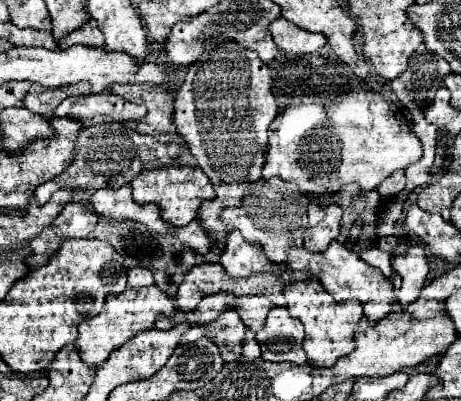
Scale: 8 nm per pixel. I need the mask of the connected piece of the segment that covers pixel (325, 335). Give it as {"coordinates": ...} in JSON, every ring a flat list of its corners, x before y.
{"coordinates":[[305,280,305,282,291,282,285,286,287,310,291,316,299,318,305,326,305,340,303,350,307,352,307,364,313,366,331,366,337,358,349,354,353,350,353,332,357,330,357,322,363,314,363,308,357,300,335,302,333,296,325,292,319,280]]}

